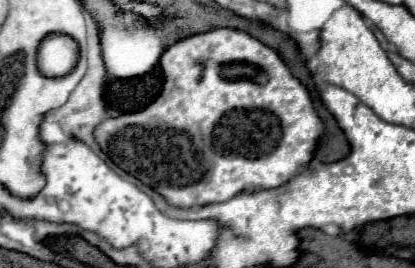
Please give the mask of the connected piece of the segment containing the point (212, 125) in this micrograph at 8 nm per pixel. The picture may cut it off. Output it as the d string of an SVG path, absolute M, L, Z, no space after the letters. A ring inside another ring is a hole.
M216 28L216 30L206 32L206 34L196 34L196 36L184 38L180 42L176 42L174 46L170 46L160 58L160 68L162 68L164 78L166 78L162 94L146 110L140 110L136 114L124 114L124 116L118 116L118 118L104 120L96 128L94 134L96 134L96 140L98 140L100 148L102 148L102 152L108 154L114 160L114 164L118 164L128 174L134 174L144 184L148 184L154 190L158 190L168 200L168 204L178 206L178 208L192 208L192 206L204 206L204 204L212 204L212 202L230 200L232 196L236 196L238 192L242 192L246 188L278 188L284 182L288 182L292 176L296 176L296 172L304 170L308 166L308 162L312 160L314 150L316 150L316 146L318 146L318 142L320 142L320 138L324 134L324 124L318 118L318 114L314 112L314 106L312 106L308 90L292 76L292 72L280 60L280 56L272 48L262 44L260 40L256 40L256 38L252 38L252 36L244 34L244 32L238 32L238 30ZM236 62L254 66L262 76L260 78L228 78L226 68L230 64L236 64Z

